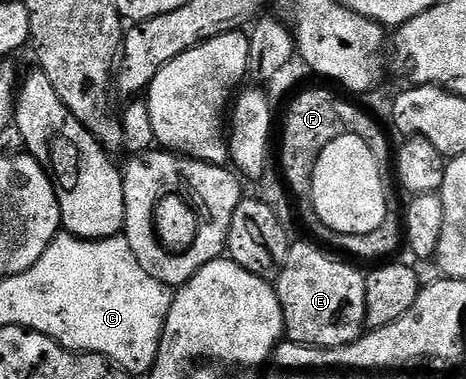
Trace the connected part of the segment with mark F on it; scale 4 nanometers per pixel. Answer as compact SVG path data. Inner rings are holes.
M303 91L288 105L287 116L283 119L283 144L279 147L279 159L283 162L283 175L287 178L288 189L299 198L299 215L303 218L304 225L316 235L314 238L318 240L320 244L326 245L328 248L336 247L336 249L331 249L334 249L336 252L344 251L344 253L339 253L347 257L354 257L356 260L379 259L375 261L383 261L388 257L394 256L391 254L393 254L398 247L401 247L405 239L404 232L401 230L400 208L398 211L395 205L388 206L387 212L385 213L385 221L381 226L373 233L365 233L364 235L337 233L333 229L329 229L329 225L325 225L321 221L321 217L317 217L317 213L313 209L313 201L311 200L311 168L317 165L317 157L319 156L319 152L325 149L325 145L329 141L333 141L338 135L344 134L345 131L341 117L337 117L337 105L335 101L336 96L334 94L330 95L327 91Z

